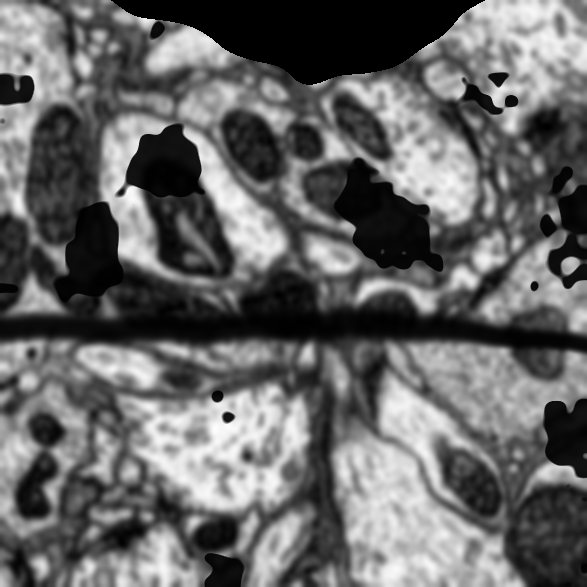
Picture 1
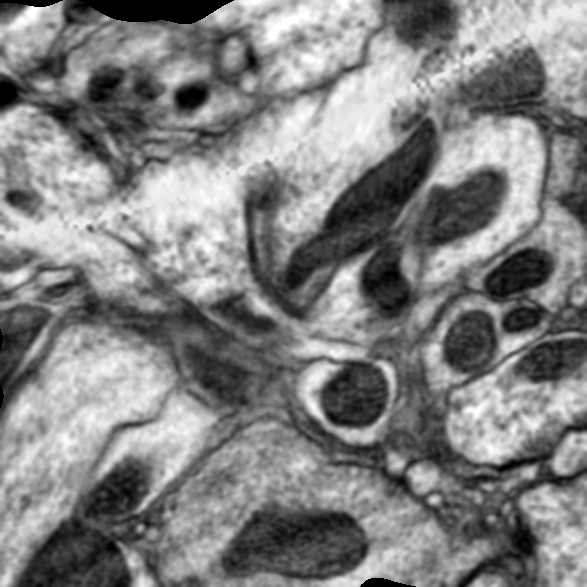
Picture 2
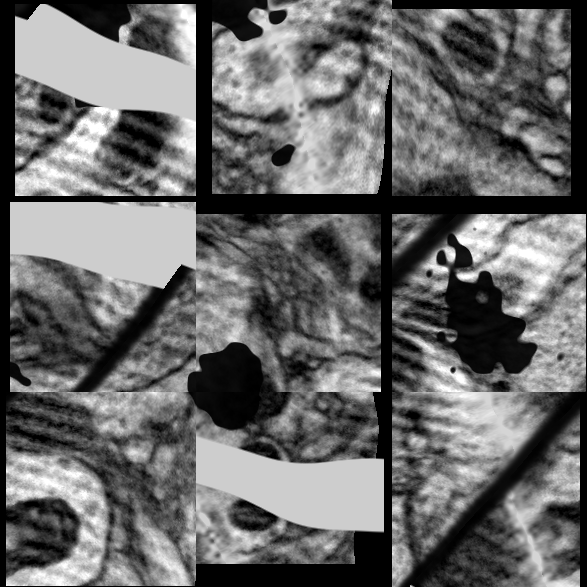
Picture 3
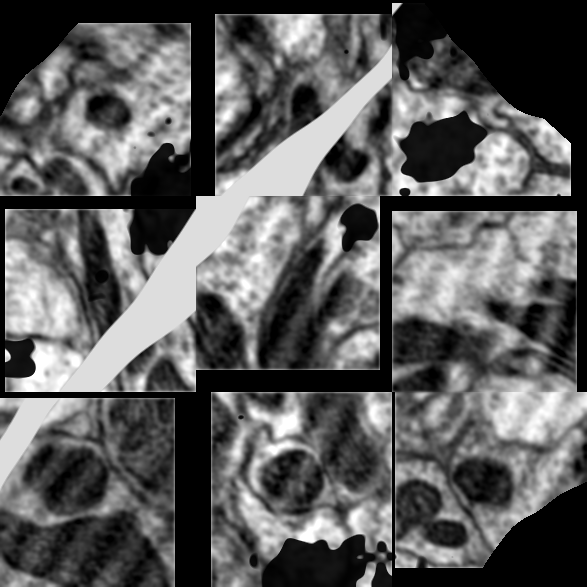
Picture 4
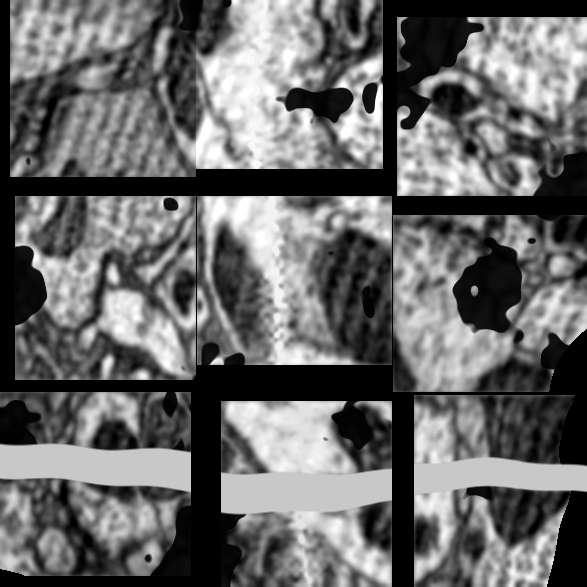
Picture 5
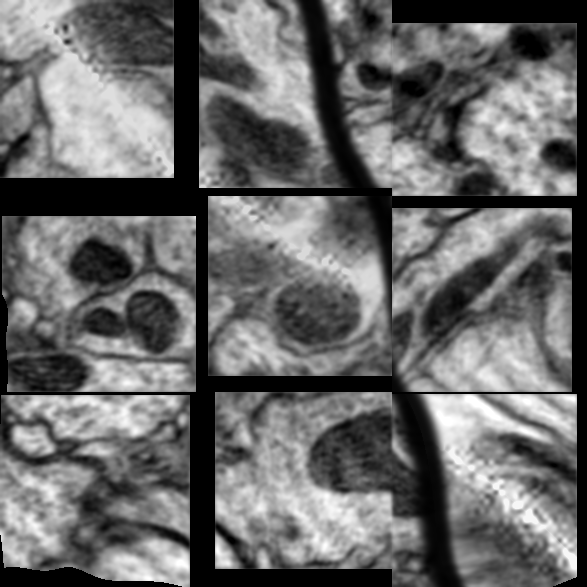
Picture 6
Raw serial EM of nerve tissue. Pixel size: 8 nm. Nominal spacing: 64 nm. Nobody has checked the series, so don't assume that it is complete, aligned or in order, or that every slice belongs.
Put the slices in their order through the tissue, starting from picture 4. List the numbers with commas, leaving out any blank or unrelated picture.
4, 6, 2, 1, 3, 5

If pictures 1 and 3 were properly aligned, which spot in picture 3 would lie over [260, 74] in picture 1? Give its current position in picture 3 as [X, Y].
[330, 416]

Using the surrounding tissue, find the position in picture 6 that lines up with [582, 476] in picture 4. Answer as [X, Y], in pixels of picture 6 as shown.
[10, 156]

